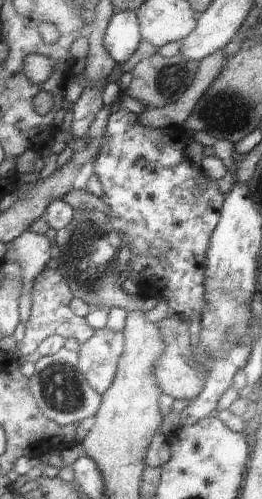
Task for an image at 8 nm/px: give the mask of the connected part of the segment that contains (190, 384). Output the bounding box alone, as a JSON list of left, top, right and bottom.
[153,351,207,400]

